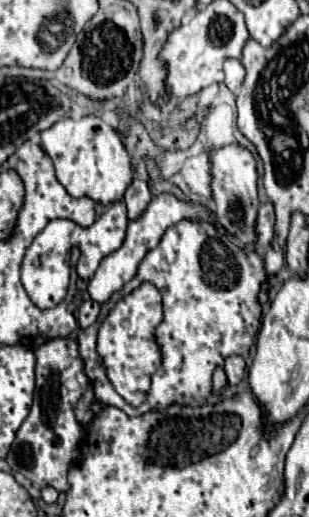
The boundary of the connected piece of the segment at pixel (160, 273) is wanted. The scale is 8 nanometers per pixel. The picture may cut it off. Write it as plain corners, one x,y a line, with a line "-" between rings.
182,220
182,222
174,224
174,226
170,226
170,228
166,230
166,234
162,236
160,244
144,256
144,260
142,260
140,266
138,266
136,276
134,276
132,282
130,282
130,284
152,282
152,284
156,284
156,286
160,288
160,292
162,292
162,300
164,300
164,318
162,318
162,322
156,326
156,340
161,348
162,355
164,355
164,358
162,358
162,370
158,370
158,372
152,376
152,386
150,386
148,390
148,398
144,400
144,404
142,404
140,408
132,408
130,404
126,404
126,402
120,398
120,394
116,394
116,390
112,388
112,384
110,384
106,378
102,378
102,372
104,372
104,370
102,370
102,364
96,362
96,358
98,358
98,352
96,352
96,332
80,330
80,332
78,332
80,356
86,360
86,362
84,362
84,370
86,370
86,376
88,376
88,380
90,380
90,386
92,386
94,396
96,396
102,404
106,404
106,406
116,406
116,408
124,410
128,416
140,416
140,414
150,412
150,410
164,410
164,408
168,408
168,406
172,406
172,404
180,404
180,406
200,406
200,404
206,404
206,400
210,398
210,392
212,392
212,372
214,372
214,368
216,368
216,366
222,366
224,360
226,360
228,356
242,356
242,358
248,358
250,348
252,348
252,344
256,342
256,334
258,334
258,326
260,326
260,310
262,310
256,296
258,296
260,286
262,286
264,280
266,280
264,256
258,254
258,252
244,252
244,248
240,248
240,244
236,244
232,238
220,234
220,232
216,230
216,226
212,226
212,224
208,224
208,222
190,222
190,220

